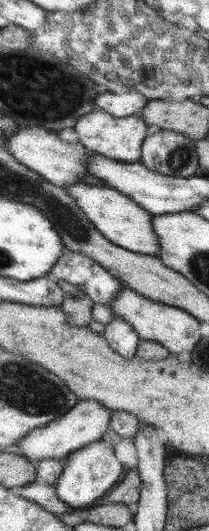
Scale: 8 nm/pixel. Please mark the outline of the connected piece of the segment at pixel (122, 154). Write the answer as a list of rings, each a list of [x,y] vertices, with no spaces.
[[[90,111],[82,116],[76,123],[74,132],[78,135],[79,143],[89,152],[96,152],[100,156],[110,157],[112,160],[122,162],[137,162],[140,156],[142,140],[151,129],[147,127],[143,118],[131,115],[125,118],[113,118],[104,111]]]

